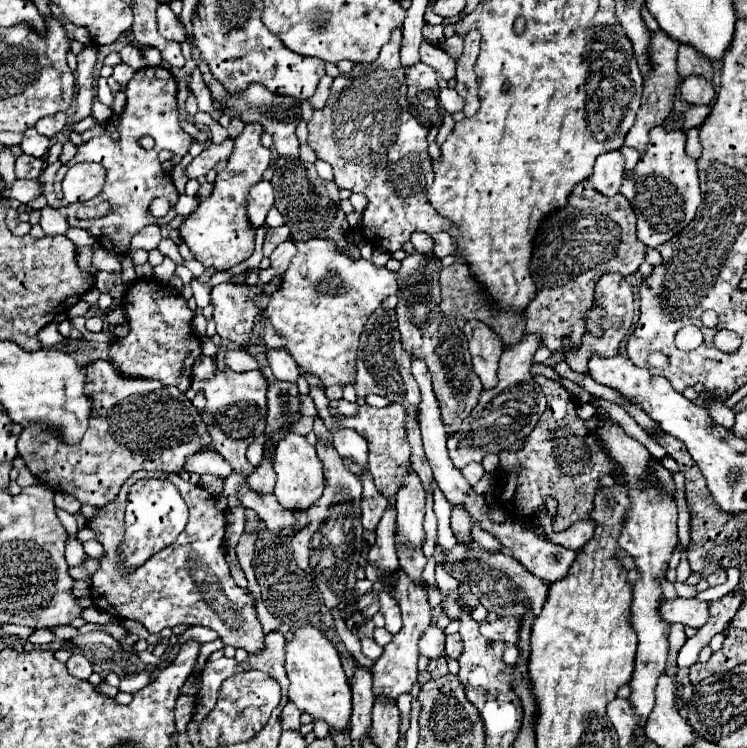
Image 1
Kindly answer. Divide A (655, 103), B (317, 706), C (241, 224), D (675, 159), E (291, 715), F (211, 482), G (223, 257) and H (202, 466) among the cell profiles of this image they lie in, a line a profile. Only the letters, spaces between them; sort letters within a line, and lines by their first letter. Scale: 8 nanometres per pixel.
A
B
C G
D
E
F
H

